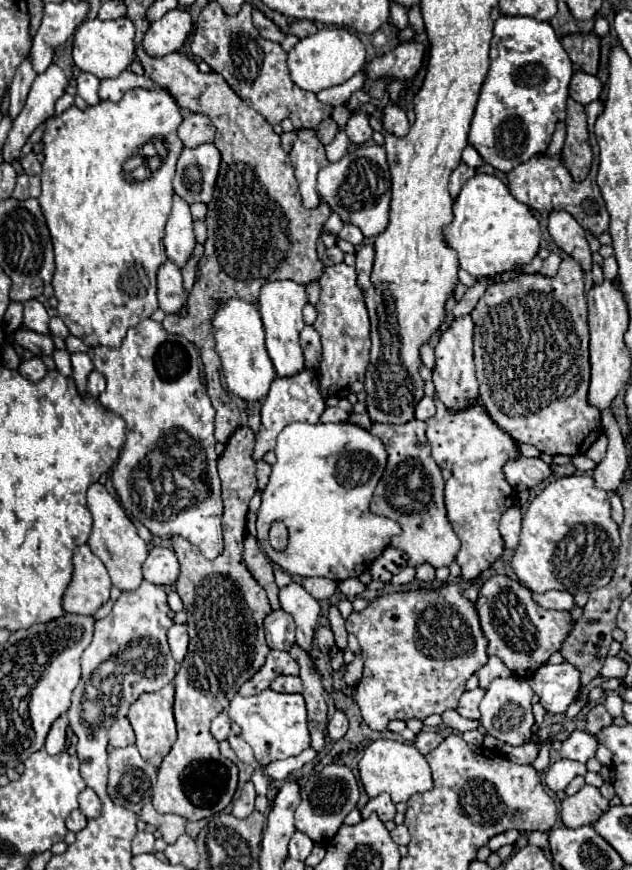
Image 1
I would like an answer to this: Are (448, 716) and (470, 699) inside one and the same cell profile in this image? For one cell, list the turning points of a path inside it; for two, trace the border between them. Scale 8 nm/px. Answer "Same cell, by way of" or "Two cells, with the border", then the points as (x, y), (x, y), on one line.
Two cells, with the border (456, 709), (457, 713), (459, 713), (461, 717), (478, 720)

